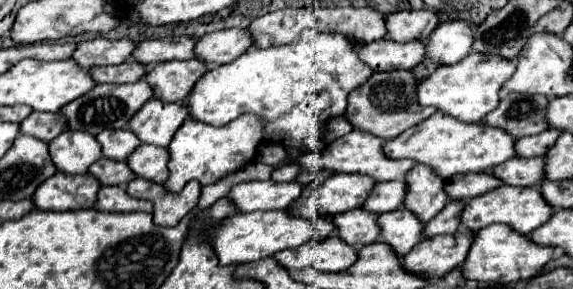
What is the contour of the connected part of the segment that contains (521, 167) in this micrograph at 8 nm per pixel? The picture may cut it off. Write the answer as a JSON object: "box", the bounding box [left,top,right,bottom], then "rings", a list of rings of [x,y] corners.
{"box":[492,157,544,187],"rings":[[[516,157],[510,161],[504,161],[502,165],[496,165],[492,173],[502,179],[508,185],[516,187],[532,187],[542,183],[542,161],[544,157]]]}

